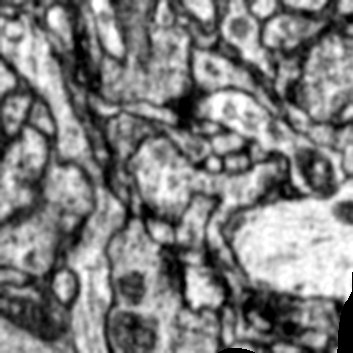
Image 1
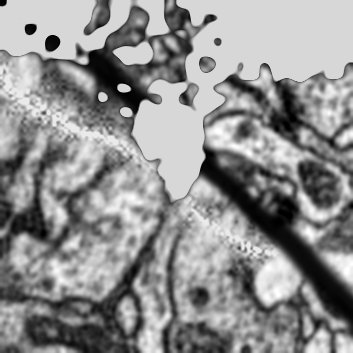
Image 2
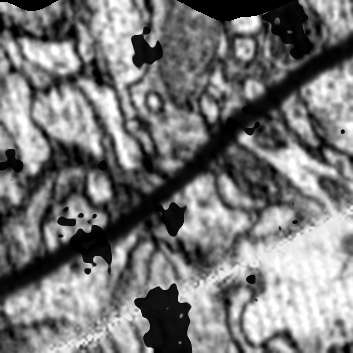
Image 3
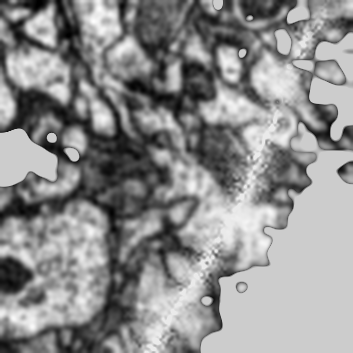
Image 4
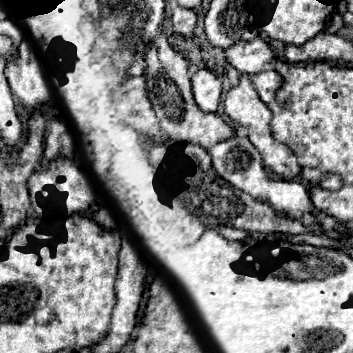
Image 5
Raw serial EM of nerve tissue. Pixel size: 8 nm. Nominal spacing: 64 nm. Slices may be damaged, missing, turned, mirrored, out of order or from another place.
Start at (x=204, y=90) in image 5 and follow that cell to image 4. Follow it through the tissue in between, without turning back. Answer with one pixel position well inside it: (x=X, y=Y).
(x=229, y=60)

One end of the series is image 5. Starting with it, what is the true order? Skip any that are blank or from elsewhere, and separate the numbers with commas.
5, 4, 3, 2, 1

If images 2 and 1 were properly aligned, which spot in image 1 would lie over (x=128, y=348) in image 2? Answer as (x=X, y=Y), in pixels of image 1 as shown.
(x=65, y=325)

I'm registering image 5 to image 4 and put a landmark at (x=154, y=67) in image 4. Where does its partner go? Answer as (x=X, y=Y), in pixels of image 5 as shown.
(x=122, y=92)

